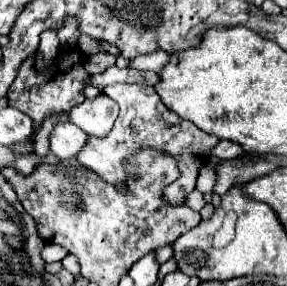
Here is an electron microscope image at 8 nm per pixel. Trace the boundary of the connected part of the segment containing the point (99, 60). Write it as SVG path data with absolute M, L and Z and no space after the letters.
M102 51L102 53L96 53L96 55L88 55L84 59L84 69L86 69L88 75L96 75L96 73L104 73L114 63L116 63L116 57Z

